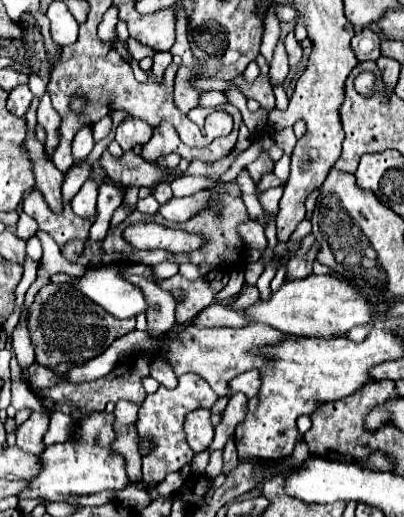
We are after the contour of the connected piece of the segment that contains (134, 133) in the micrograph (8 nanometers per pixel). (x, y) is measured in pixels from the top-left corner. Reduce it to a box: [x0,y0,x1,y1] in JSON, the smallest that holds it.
[115,117,153,151]

